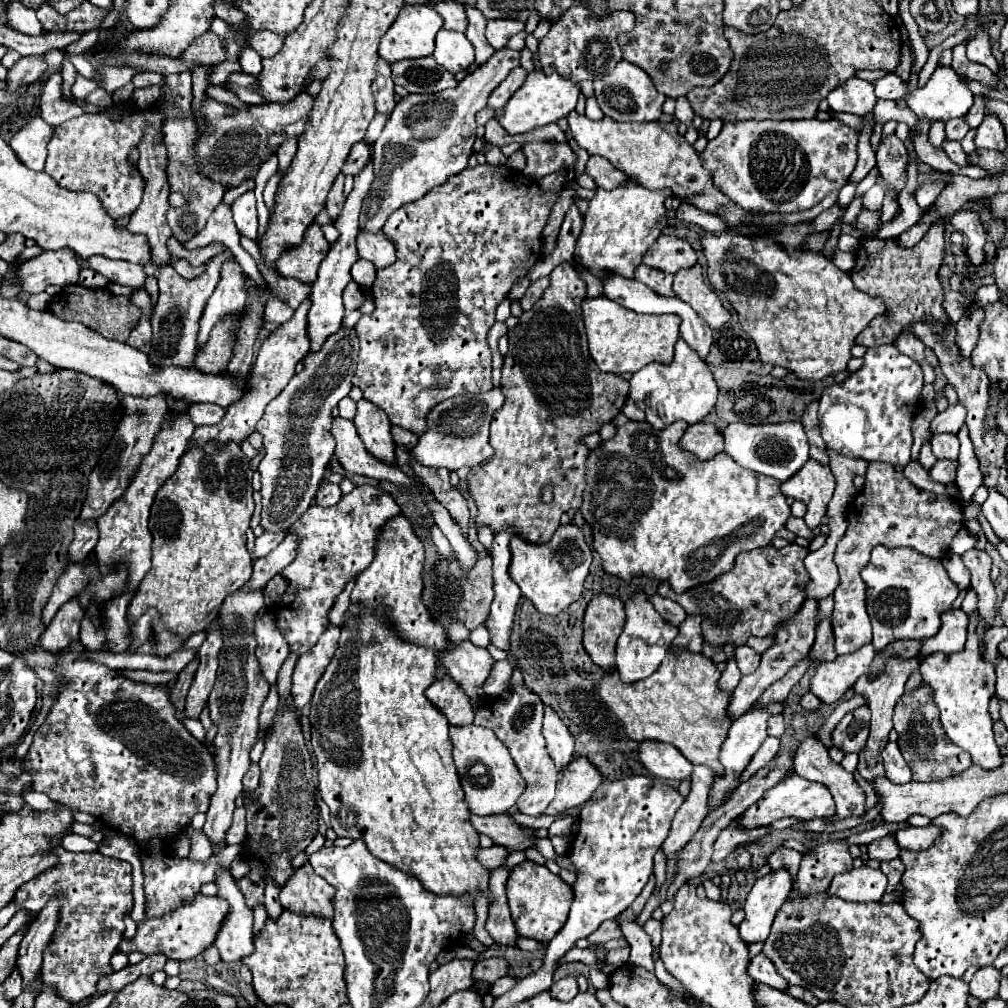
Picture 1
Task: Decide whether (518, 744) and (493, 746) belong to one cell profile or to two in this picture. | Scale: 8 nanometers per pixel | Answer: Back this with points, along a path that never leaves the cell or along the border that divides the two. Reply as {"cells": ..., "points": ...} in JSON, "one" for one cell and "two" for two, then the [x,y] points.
{"cells":"two","points":[[473,723],[474,725],[490,729],[509,748],[514,764],[517,766],[522,780],[525,780],[526,783],[525,790],[517,799],[516,805]]}

